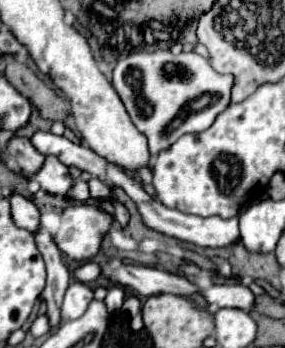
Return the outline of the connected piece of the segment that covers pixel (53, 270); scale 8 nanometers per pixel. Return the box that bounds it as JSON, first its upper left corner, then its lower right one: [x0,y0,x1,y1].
[34,226,70,328]

